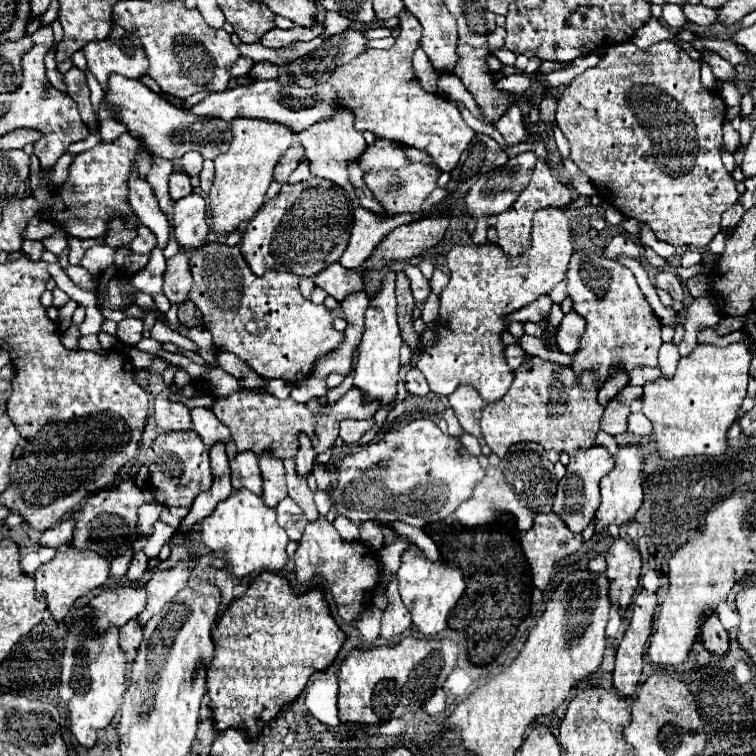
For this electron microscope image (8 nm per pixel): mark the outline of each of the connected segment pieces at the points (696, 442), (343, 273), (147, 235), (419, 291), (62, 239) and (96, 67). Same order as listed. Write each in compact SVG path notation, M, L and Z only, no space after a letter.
M731 344L725 348L719 346L697 346L687 358L679 360L677 372L671 380L659 378L657 382L645 384L643 414L653 424L653 436L657 444L657 454L665 460L685 458L685 456L719 456L727 450L727 430L739 418L741 402L747 396L749 382L749 362L751 354L745 344Z
M339 262L331 264L327 270L323 270L323 274L315 276L315 284L337 302L343 302L347 296L365 290L359 270L347 270Z
M139 226L139 234L137 234L137 238L131 242L129 248L131 248L135 254L149 254L149 252L155 248L155 244L157 244L155 234L153 234L151 230L147 230L145 226Z
M407 264L405 274L407 274L409 282L411 282L411 292L413 292L415 302L423 302L423 300L427 300L427 296L429 296L429 292L431 292L431 290L429 290L429 282L423 278L421 270L419 270L417 266Z
M57 230L55 234L43 238L41 242L43 242L45 250L49 250L49 252L53 252L53 254L61 254L63 248L67 246L67 234L65 234L63 230Z
M115 26L111 36L103 42L89 42L83 52L87 56L89 70L103 90L107 90L111 74L139 80L149 72L149 62L141 40L133 32L119 26Z

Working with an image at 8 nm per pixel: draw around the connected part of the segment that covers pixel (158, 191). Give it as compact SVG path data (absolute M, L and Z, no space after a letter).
M153 156L151 170L145 176L147 182L151 182L151 186L155 190L155 196L157 196L157 202L165 210L167 216L171 216L171 210L173 210L173 204L171 204L171 198L168 192L168 182L171 172L173 172L173 162L161 160L161 158Z

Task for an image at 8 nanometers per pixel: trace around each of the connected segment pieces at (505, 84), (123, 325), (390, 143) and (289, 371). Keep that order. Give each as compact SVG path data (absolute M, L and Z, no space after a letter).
M513 74L498 79L495 82L495 86L497 86L500 90L507 90L513 93L522 94L530 88L532 80L535 80L535 76L527 77L522 74Z
M125 318L117 324L117 338L127 346L137 346L143 338L143 322L135 318Z
M377 138L371 146L367 146L367 150L361 154L361 162L359 166L363 168L363 172L371 172L371 170L383 170L383 168L393 168L399 170L407 164L411 164L411 160L405 154L393 154L393 152L401 152L407 144L399 142L399 140L387 140L387 138Z
M209 242L199 254L191 254L189 258L193 274L193 290L189 300L203 312L203 328L213 334L213 346L219 352L233 352L263 378L281 378L289 384L297 384L311 376L315 360L335 350L335 346L339 346L343 340L343 334L331 326L335 314L325 306L317 306L301 296L297 282L299 276L269 270L263 274L263 278L259 278L251 274L245 264L247 262L243 262L239 246L229 248L227 244Z

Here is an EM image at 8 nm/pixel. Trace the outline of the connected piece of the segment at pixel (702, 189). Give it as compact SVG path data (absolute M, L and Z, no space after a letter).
M621 42L619 46L611 46L611 50L607 50L607 54L599 60L599 64L595 68L589 68L587 72L583 72L581 76L577 76L561 94L559 104L557 104L557 112L555 112L555 122L557 126L563 130L563 134L567 136L569 144L571 144L571 160L577 164L577 168L581 172L585 172L593 186L597 188L599 196L615 206L623 216L627 218L635 218L643 224L647 224L657 240L663 240L667 244L673 246L697 246L697 248L705 248L713 236L721 230L721 214L733 206L739 198L739 192L735 188L735 180L733 176L725 170L723 162L721 162L721 144L723 144L723 120L725 120L725 110L727 104L723 102L723 98L711 90L707 90L701 80L699 80L699 62L693 60L679 44L675 42L659 42L653 44L649 48L637 48L633 42Z

